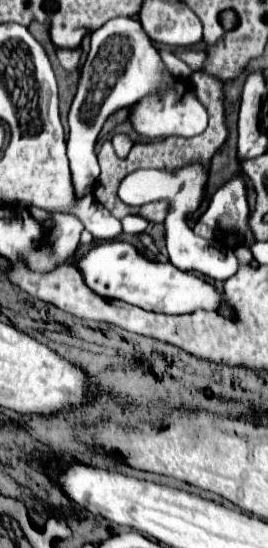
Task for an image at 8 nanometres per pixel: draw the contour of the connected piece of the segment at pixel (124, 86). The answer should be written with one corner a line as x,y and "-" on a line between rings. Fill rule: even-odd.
112,18
104,26
92,32
90,52
80,70
76,96
68,112
68,156
74,180
74,190
84,196
88,184
92,184
100,174
94,144
96,138
114,112
134,106
142,96
162,90
172,82
172,74
162,64
156,48
152,46
146,32
134,18
-
88,102
88,106
86,106

